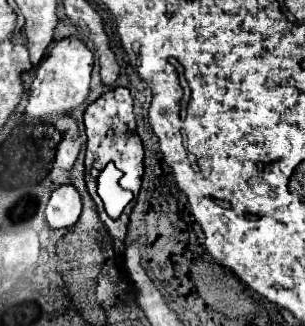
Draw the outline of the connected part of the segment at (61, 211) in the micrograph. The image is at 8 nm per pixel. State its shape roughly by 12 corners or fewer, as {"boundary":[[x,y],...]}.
{"boundary":[[73,185],[51,193],[45,217],[51,229],[73,227],[81,197]]}

